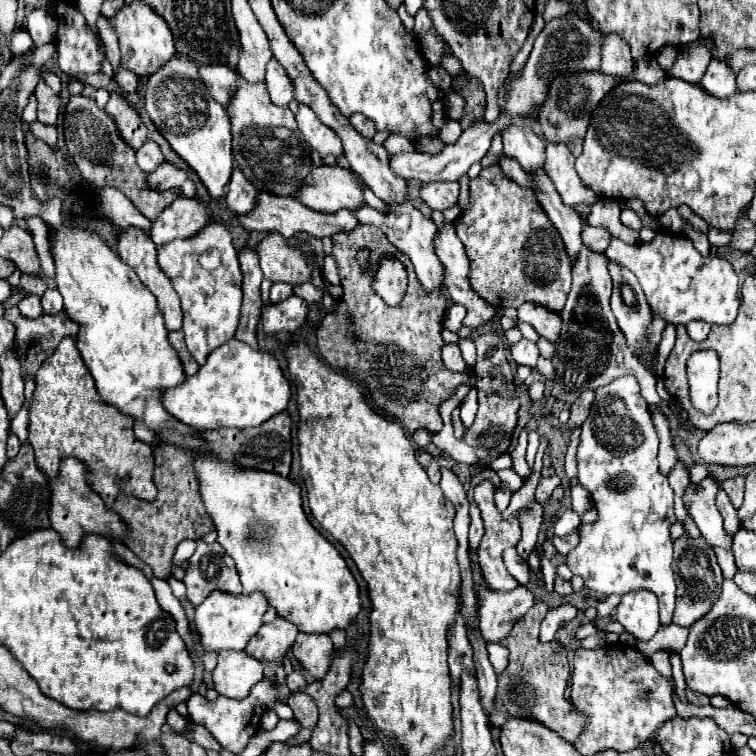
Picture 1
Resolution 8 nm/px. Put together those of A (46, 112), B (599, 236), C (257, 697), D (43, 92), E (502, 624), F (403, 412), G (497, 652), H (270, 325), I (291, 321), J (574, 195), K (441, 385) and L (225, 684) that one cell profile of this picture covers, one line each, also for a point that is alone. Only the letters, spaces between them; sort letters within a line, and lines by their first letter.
A D
B
C
E
F K
G
H I
J
L

